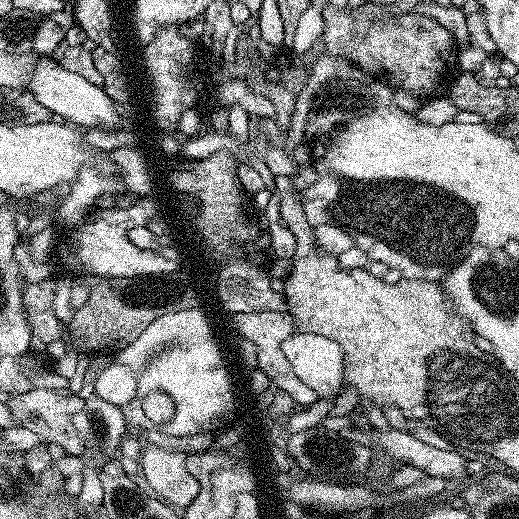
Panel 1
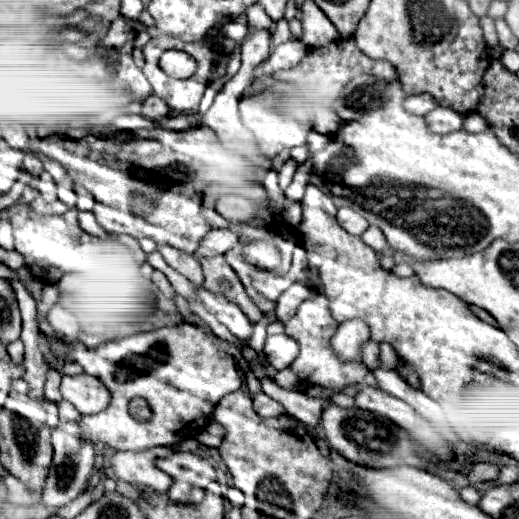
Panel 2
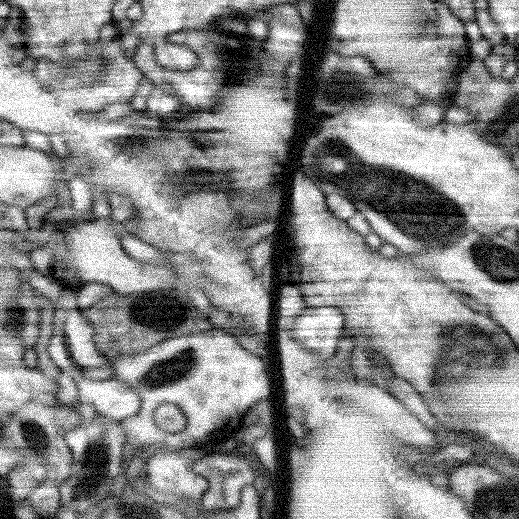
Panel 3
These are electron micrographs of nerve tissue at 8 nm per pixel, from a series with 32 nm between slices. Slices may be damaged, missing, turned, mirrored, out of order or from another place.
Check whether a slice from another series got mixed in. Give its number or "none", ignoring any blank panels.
none

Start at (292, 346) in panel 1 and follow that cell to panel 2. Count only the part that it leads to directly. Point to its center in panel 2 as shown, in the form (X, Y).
(349, 338)

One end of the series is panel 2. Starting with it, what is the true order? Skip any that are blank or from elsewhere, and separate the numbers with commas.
2, 3, 1

